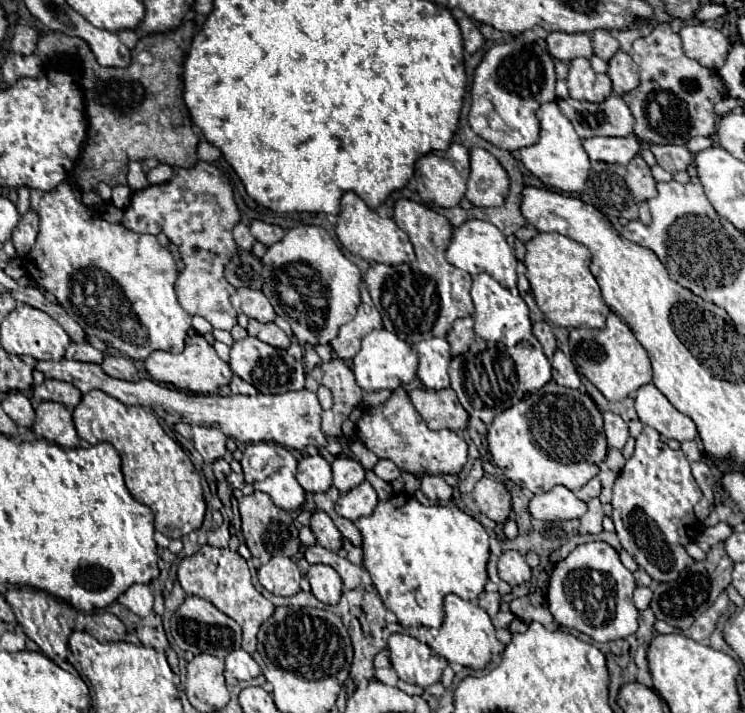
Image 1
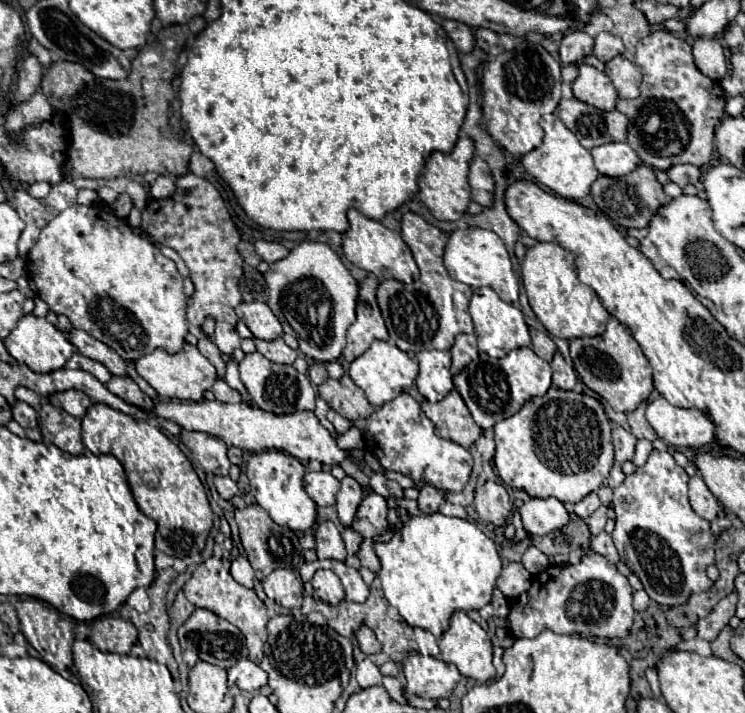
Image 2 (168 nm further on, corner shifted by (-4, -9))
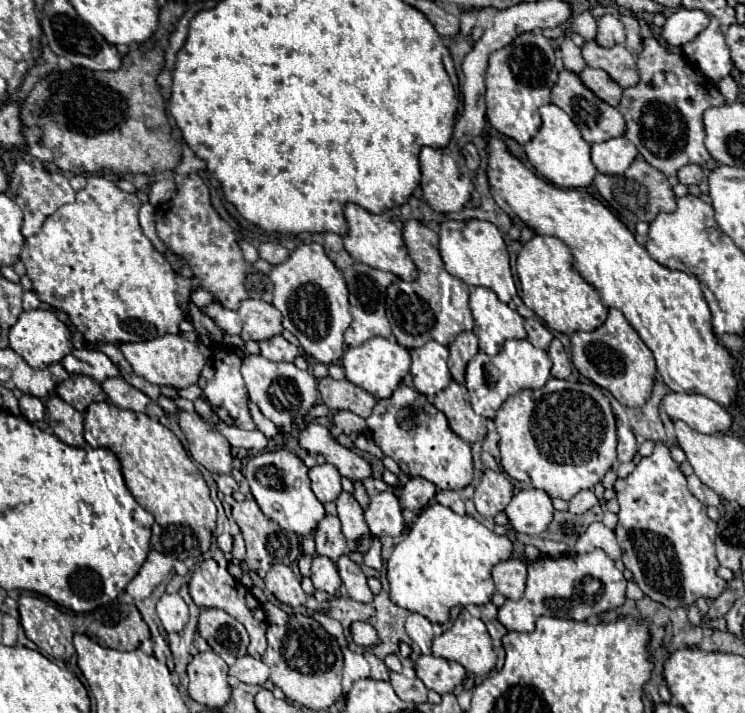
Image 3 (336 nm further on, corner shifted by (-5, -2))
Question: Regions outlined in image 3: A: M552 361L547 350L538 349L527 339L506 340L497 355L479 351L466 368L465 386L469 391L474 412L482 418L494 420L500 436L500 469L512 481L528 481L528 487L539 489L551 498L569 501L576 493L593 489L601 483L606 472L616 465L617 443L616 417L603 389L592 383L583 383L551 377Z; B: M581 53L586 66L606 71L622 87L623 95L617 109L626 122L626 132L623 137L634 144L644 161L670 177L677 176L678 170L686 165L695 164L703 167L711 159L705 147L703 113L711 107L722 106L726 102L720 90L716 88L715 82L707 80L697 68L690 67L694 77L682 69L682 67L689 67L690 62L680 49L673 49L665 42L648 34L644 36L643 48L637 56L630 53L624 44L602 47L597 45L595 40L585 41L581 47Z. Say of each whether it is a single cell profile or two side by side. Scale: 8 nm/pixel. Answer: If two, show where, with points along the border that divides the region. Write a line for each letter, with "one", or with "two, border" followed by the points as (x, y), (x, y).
A: two, border (550, 376), (540, 388), (522, 388), (510, 396), (497, 409), (493, 419)
B: two, border (636, 56), (637, 83), (622, 89)

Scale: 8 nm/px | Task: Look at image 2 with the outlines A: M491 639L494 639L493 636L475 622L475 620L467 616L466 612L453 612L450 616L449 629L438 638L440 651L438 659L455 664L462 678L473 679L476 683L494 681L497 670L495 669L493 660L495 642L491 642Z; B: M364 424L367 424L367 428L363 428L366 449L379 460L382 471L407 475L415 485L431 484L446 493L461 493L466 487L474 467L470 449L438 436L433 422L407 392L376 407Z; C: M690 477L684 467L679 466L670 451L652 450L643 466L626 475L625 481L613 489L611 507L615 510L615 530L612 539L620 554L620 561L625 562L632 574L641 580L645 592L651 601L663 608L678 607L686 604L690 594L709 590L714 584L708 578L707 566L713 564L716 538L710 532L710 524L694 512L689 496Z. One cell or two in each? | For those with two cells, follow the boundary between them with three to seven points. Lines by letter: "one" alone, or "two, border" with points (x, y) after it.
A: one
B: one
C: one

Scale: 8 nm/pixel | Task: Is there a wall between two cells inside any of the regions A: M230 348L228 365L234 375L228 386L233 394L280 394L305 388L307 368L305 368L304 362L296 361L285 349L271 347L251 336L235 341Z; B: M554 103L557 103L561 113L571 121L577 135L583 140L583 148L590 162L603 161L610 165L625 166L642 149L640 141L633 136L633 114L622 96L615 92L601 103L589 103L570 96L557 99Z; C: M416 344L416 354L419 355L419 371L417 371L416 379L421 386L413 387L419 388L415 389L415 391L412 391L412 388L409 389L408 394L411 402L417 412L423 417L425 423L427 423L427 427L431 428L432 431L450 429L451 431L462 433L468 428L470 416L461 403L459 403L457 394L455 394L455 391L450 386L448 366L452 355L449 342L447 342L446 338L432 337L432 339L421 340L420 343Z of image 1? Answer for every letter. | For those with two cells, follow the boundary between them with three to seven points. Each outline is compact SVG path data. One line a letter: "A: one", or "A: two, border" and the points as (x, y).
A: two, border (234, 374), (246, 380), (258, 392)
B: two, border (632, 134), (626, 136), (596, 135), (583, 140)
C: two, border (420, 386), (430, 389), (440, 389), (449, 386)

